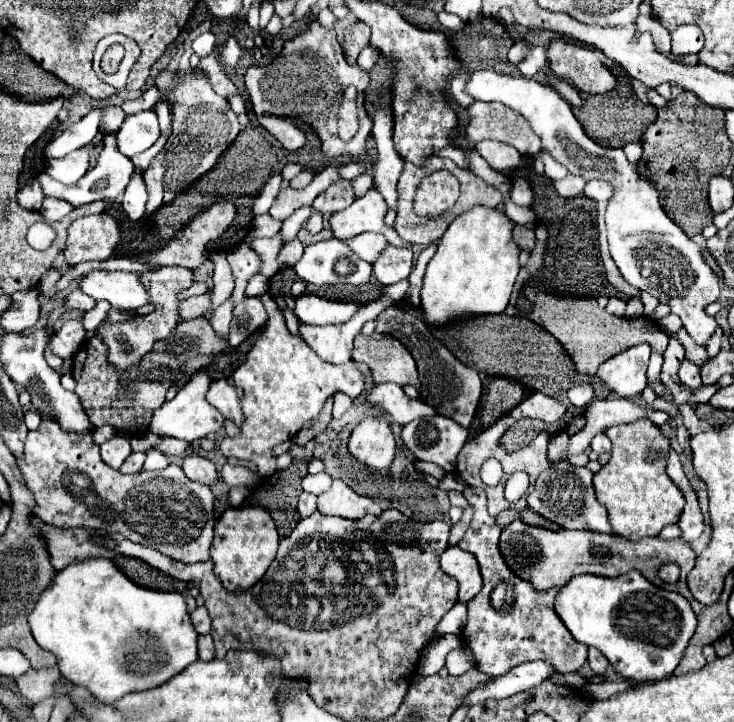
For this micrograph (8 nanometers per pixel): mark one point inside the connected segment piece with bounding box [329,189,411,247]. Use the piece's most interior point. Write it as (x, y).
(367, 213)

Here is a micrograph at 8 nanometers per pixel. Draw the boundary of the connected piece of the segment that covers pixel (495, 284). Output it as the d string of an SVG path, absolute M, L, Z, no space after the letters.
M473 207L471 211L465 211L465 215L459 215L451 221L449 229L439 241L435 257L427 265L427 273L423 279L421 309L429 323L445 325L453 319L463 319L465 315L487 315L505 311L519 273L521 253L521 247L513 239L513 229L515 223L499 207Z

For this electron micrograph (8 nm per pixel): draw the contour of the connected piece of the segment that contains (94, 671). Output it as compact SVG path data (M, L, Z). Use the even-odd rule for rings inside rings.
M87 559L81 563L71 563L69 567L59 571L53 583L37 601L35 609L31 611L29 627L35 641L57 657L57 667L61 675L73 681L75 685L87 687L103 703L113 703L133 691L159 687L199 659L197 631L189 621L189 611L183 595L143 589L131 583L113 565L113 561L107 559ZM135 635L151 635L151 639L159 643L159 651L163 651L163 659L155 663L151 671L131 671L131 667L127 667L127 651L131 651L131 639L135 639Z

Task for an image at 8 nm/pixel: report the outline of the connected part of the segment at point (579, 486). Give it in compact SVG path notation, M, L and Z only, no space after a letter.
M553 465L543 475L539 475L535 483L535 491L527 495L529 507L543 515L545 519L565 527L565 529L589 529L599 533L613 533L607 521L605 507L595 499L593 491L593 473L587 467L573 465Z

